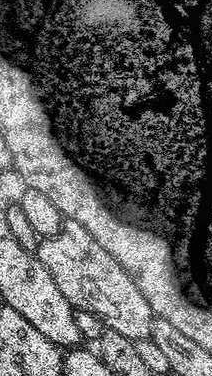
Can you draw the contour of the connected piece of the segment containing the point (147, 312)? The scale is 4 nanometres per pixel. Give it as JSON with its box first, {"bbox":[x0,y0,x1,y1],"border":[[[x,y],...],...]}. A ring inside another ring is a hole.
{"bbox":[37,220,157,341],"border":[[[66,220],[61,231],[40,242],[37,254],[41,265],[49,269],[53,281],[57,281],[57,289],[65,293],[72,307],[97,313],[110,330],[125,333],[130,339],[138,341],[152,334],[157,316],[151,310],[146,293],[80,223]]]}

